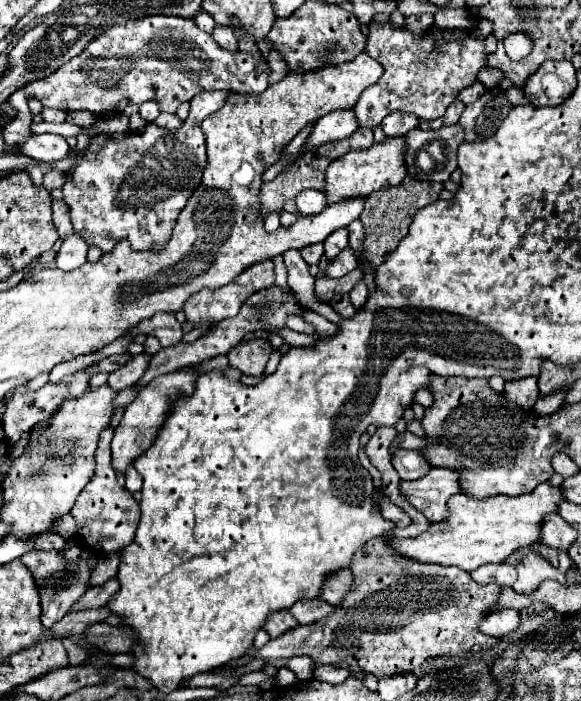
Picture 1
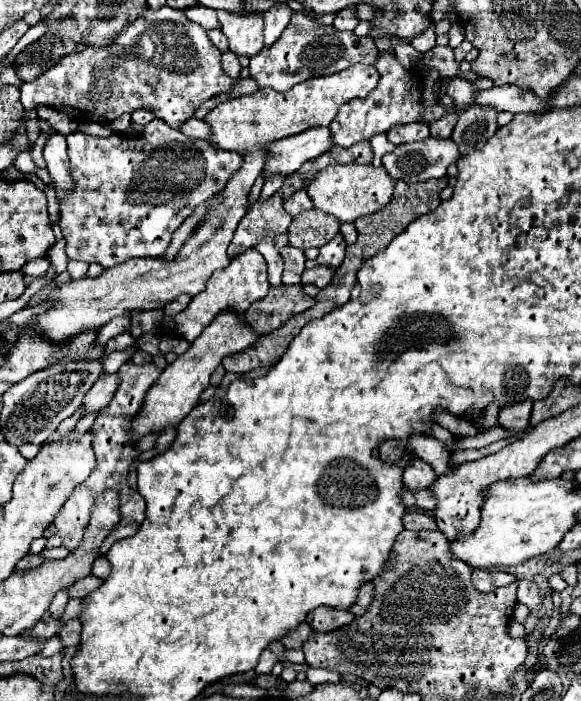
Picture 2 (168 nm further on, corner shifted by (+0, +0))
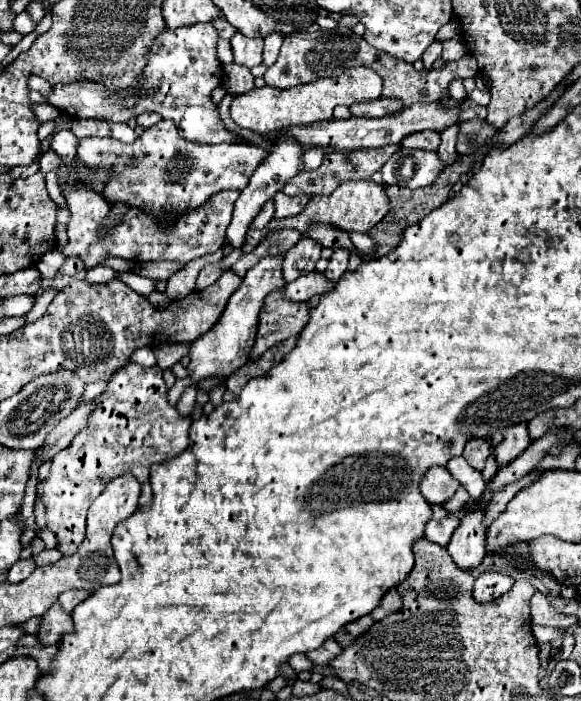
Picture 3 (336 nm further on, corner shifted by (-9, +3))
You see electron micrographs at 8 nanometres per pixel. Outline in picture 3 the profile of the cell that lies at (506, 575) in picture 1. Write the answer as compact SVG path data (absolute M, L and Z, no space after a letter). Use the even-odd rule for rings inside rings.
M485 571L477 577L477 581L473 585L473 597L477 601L493 601L493 599L501 597L505 591L509 591L511 585L513 585L513 579L509 575Z

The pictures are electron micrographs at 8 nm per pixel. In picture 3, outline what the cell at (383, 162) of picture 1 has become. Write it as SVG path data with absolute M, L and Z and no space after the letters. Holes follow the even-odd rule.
M361 179L361 181L349 181L349 183L341 183L341 187L337 187L331 195L313 195L307 203L307 207L303 209L303 213L289 217L289 219L273 219L265 229L255 230L249 228L247 231L247 241L243 245L243 253L251 252L260 240L274 229L283 229L283 227L291 227L297 229L299 233L305 233L305 229L309 227L309 223L331 223L337 225L343 231L359 231L359 233L367 233L373 225L377 225L385 213L389 213L389 197L385 195L385 185L379 185L371 179Z

